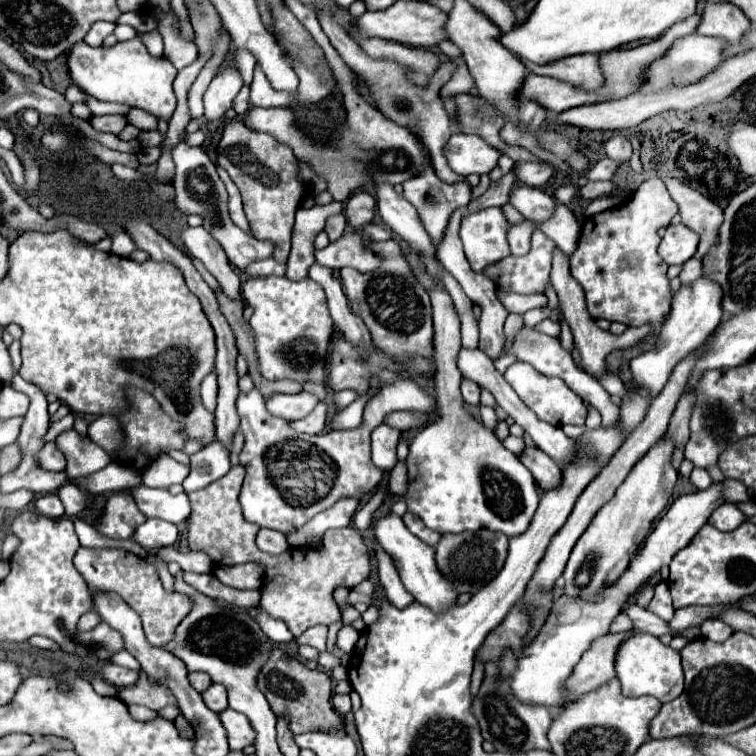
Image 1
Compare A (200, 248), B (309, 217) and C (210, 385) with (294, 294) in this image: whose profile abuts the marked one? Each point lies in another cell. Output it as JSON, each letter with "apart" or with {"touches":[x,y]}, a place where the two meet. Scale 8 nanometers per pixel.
{"A":{"touches":[241,292]},"B":{"touches":[295,280]},"C":"apart"}

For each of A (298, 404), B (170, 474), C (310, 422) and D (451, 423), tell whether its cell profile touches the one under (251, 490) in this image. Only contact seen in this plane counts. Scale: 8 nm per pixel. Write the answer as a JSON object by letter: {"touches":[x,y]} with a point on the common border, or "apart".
{"A":{"touches":[273,414]},"B":"apart","C":{"touches":[303,432]},"D":{"touches":[435,401]}}

